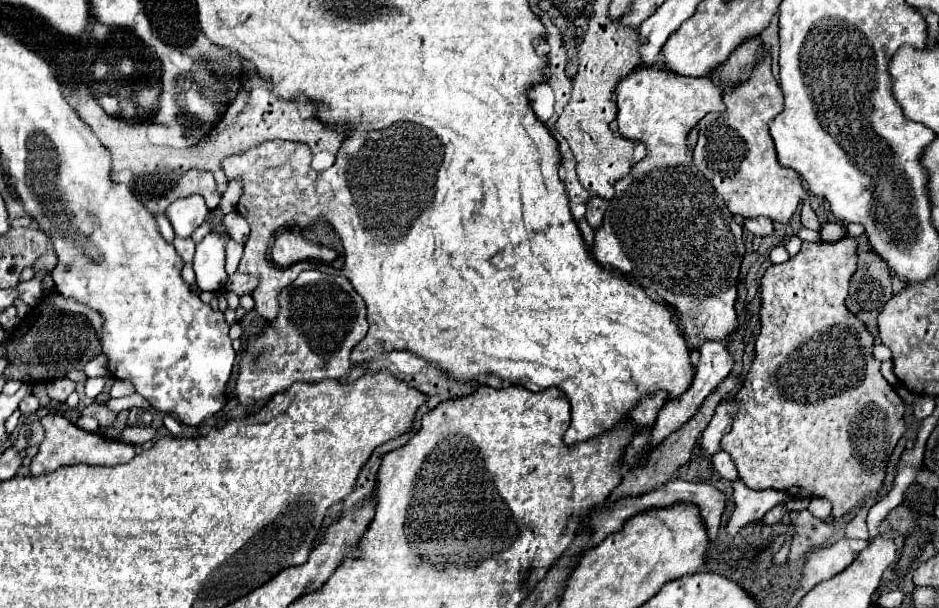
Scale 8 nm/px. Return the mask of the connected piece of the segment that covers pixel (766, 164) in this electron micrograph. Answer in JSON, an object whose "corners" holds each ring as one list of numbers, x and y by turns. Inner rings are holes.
{"corners":[[765,45,757,55,757,63,749,79,741,85,725,87,723,101,723,113,707,113,699,121,699,141,693,149,693,163,725,199,733,215,741,215,745,219,763,215,773,221,787,223,805,191,799,175,793,169,779,165,775,145,769,135,769,123,783,109,783,93,771,75,771,53]]}

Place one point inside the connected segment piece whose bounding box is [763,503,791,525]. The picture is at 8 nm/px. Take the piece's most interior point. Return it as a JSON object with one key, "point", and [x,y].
{"point":[776,513]}

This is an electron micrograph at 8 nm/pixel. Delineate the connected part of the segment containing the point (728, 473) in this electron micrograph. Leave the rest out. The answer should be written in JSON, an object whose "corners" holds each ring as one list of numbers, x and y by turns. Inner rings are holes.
{"corners":[[717,451,717,453,713,455,713,467,715,467,715,471,717,471,719,475,723,475,725,479,729,479,729,481,735,481,735,479,737,479,737,471,735,471,735,467,733,467,733,461,731,461,731,457,729,457,725,451]]}

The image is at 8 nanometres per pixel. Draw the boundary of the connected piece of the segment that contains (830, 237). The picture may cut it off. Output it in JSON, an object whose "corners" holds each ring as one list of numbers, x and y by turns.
{"corners":[[825,223,819,233,821,233,823,241,829,241,829,243,839,241,839,239,845,237,845,231,843,231,843,227,839,223]]}

